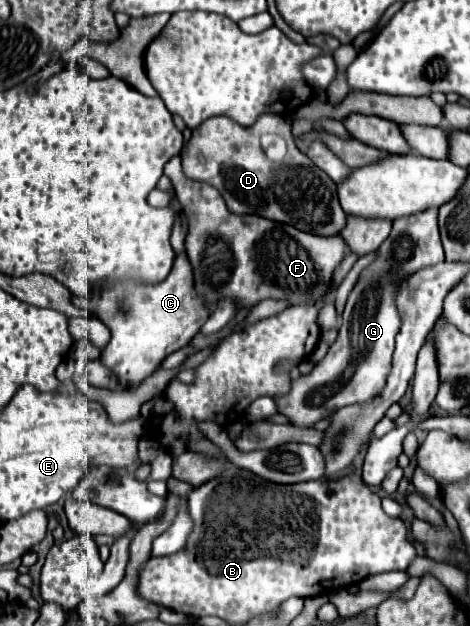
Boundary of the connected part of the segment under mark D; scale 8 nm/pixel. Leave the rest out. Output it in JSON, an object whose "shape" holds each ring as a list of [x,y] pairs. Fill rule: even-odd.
{"shape":[[[264,114],[250,128],[244,128],[226,116],[214,116],[204,122],[204,128],[193,130],[190,140],[183,145],[180,153],[182,172],[186,178],[214,186],[234,214],[254,214],[296,226],[298,230],[310,234],[338,236],[346,226],[346,214],[338,202],[336,184],[330,180],[330,176],[326,176],[326,172],[322,172],[306,154],[296,148],[290,128],[290,116],[282,118],[276,114]],[[266,132],[284,136],[288,144],[288,152],[284,156],[284,186],[272,188],[272,184],[276,182],[276,172],[282,168],[282,164],[268,160],[262,152],[260,136]]]}

